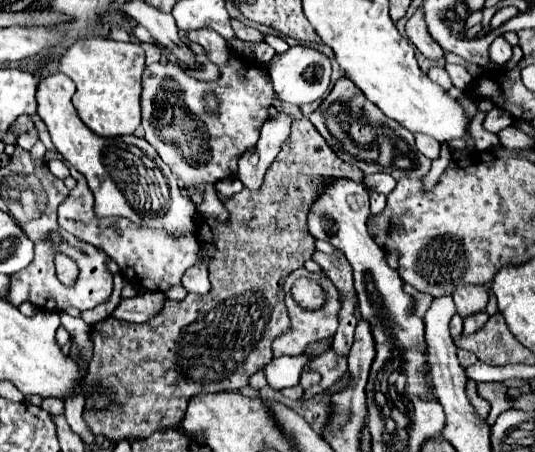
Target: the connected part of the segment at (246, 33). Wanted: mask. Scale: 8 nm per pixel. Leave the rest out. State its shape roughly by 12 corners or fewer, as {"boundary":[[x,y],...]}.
{"boundary":[[231,21],[243,41],[261,41],[261,33],[241,21]]}

